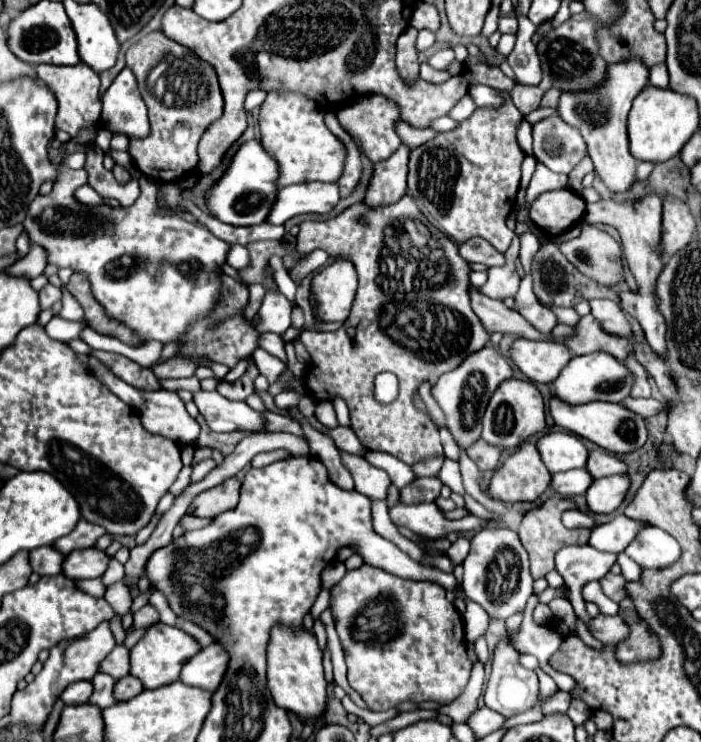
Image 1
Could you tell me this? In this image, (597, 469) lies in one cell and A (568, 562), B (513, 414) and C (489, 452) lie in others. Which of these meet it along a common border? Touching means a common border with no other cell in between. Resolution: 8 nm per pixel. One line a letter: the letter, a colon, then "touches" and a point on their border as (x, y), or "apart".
A: apart
B: apart
C: apart

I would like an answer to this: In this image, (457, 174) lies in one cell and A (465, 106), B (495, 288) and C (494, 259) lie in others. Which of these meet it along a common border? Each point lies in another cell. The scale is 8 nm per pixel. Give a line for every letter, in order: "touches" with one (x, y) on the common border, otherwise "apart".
A: touches (469, 116)
B: touches (510, 243)
C: touches (483, 239)

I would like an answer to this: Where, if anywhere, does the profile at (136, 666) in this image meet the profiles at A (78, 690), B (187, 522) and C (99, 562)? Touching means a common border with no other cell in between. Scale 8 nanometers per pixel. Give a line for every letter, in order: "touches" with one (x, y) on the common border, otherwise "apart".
A: apart
B: apart
C: apart

